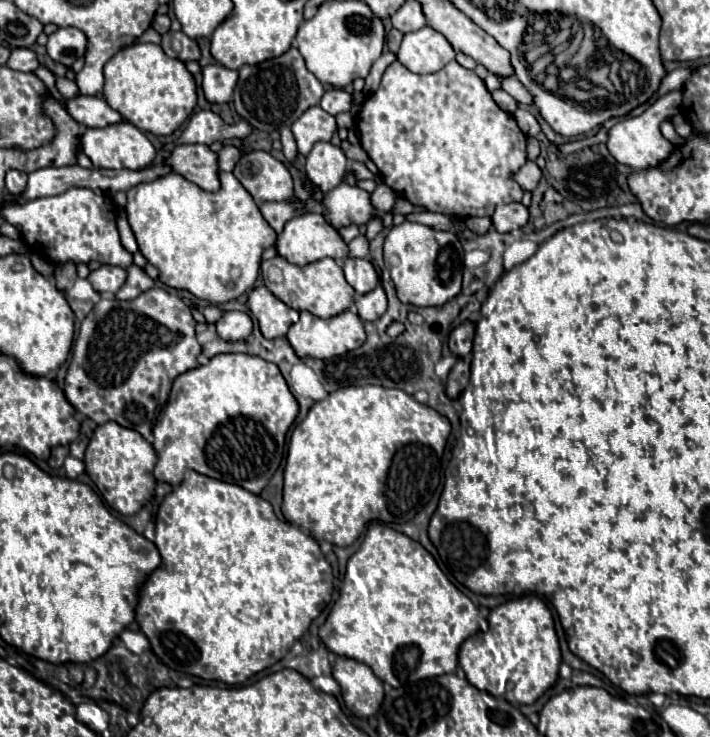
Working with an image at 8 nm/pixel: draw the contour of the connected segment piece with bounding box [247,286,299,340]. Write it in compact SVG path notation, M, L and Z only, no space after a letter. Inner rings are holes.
M265 286L253 288L247 304L251 308L251 314L259 322L261 334L269 340L285 336L289 326L299 321L299 312L285 306Z

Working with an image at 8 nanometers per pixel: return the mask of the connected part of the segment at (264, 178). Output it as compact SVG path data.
M257 150L245 154L237 162L233 174L257 204L269 200L281 202L293 196L293 178L287 166L275 160L269 152Z

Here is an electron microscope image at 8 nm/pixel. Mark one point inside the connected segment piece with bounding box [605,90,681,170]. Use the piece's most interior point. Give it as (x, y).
(637, 143)

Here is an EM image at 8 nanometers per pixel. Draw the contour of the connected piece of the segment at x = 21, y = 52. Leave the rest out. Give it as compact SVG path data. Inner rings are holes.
M15 48L11 50L11 56L5 66L9 66L11 70L19 70L19 72L33 72L35 68L39 68L39 60L35 52L27 48Z

